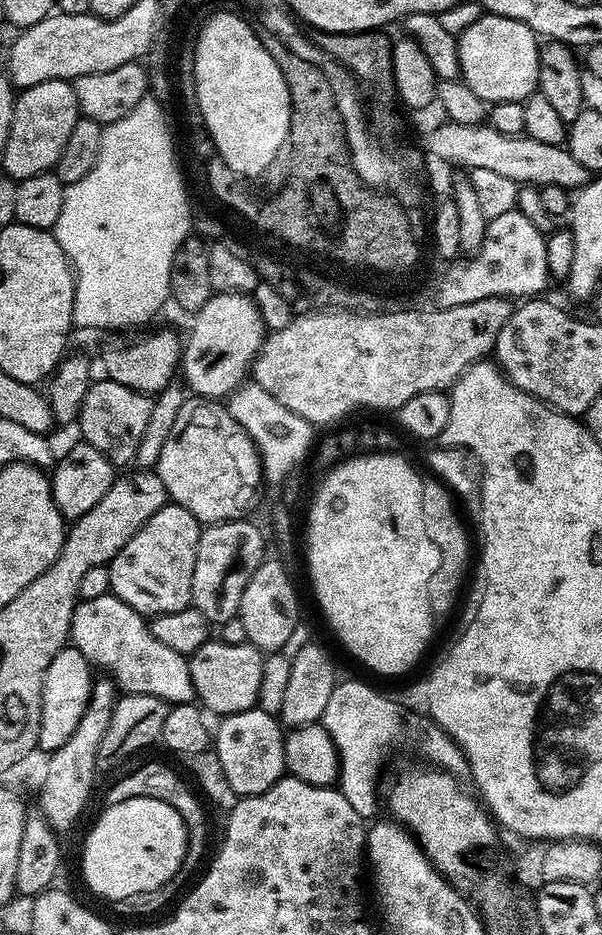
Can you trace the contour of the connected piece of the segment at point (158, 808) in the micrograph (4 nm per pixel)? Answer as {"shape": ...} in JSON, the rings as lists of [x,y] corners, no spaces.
{"shape":[[[145,796],[107,806],[84,840],[80,868],[89,890],[104,900],[126,902],[132,896],[147,896],[171,885],[171,880],[181,875],[188,849],[188,831],[182,814],[158,798]]]}

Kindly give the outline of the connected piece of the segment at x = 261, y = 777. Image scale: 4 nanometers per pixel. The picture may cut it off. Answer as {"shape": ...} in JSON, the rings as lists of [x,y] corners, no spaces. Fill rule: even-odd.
{"shape":[[[260,707],[219,719],[213,747],[223,773],[237,797],[257,796],[279,781],[285,773],[284,732],[279,719]],[[282,729],[282,731],[280,730]]]}

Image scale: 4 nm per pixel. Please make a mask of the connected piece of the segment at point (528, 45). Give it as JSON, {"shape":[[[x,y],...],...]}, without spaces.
{"shape":[[[482,14],[471,24],[466,26],[466,30],[459,33],[456,41],[458,46],[458,62],[460,63],[460,79],[464,81],[466,86],[470,86],[470,90],[474,90],[474,94],[478,94],[478,98],[484,100],[485,105],[491,106],[498,102],[514,102],[525,101],[529,96],[533,95],[537,91],[540,83],[540,49],[541,45],[538,43],[538,37],[534,30],[530,30],[530,26],[526,26],[522,22],[518,22],[514,18],[502,18],[501,16],[494,16],[491,14]]]}

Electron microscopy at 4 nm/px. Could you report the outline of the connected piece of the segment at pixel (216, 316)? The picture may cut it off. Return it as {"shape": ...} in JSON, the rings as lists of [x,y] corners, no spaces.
{"shape":[[[218,292],[208,299],[202,310],[194,313],[193,320],[196,321],[188,332],[188,340],[186,336],[182,344],[183,383],[191,391],[193,388],[197,397],[223,401],[245,383],[256,353],[266,339],[266,329],[258,314],[258,306],[251,295]]]}

